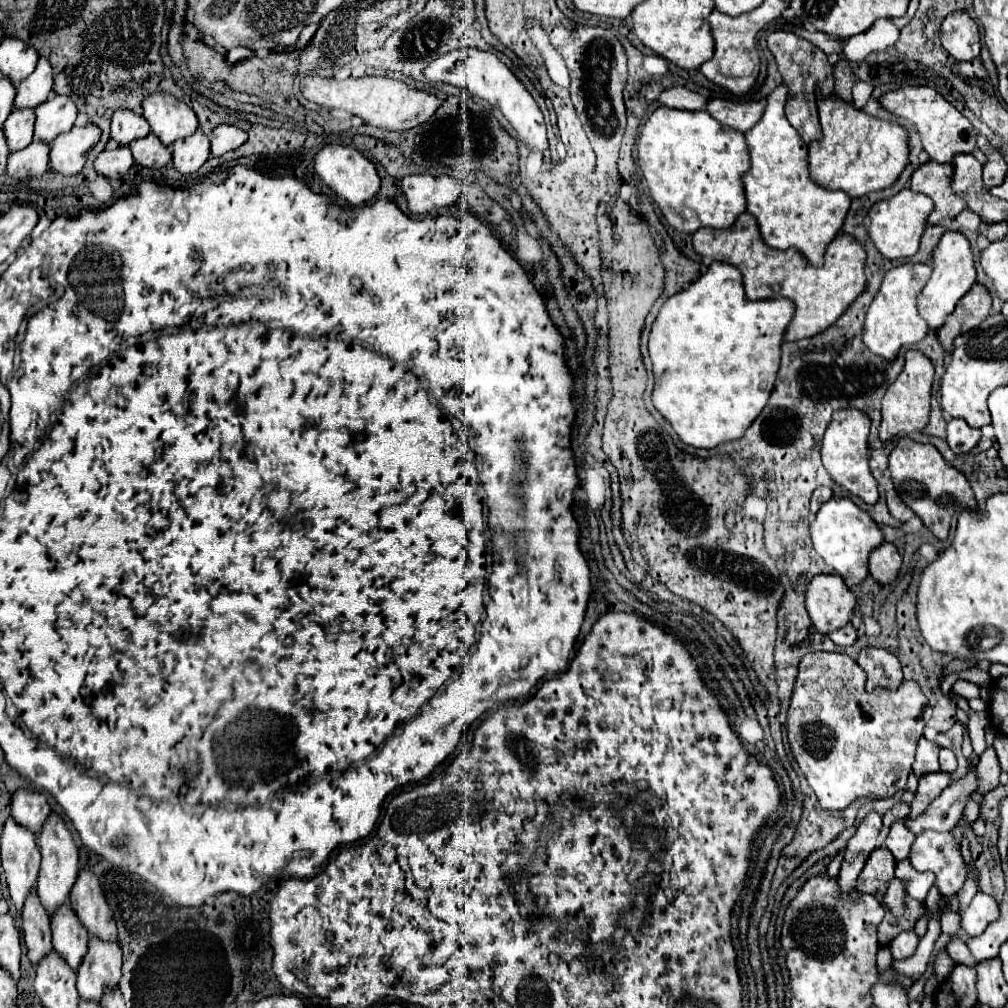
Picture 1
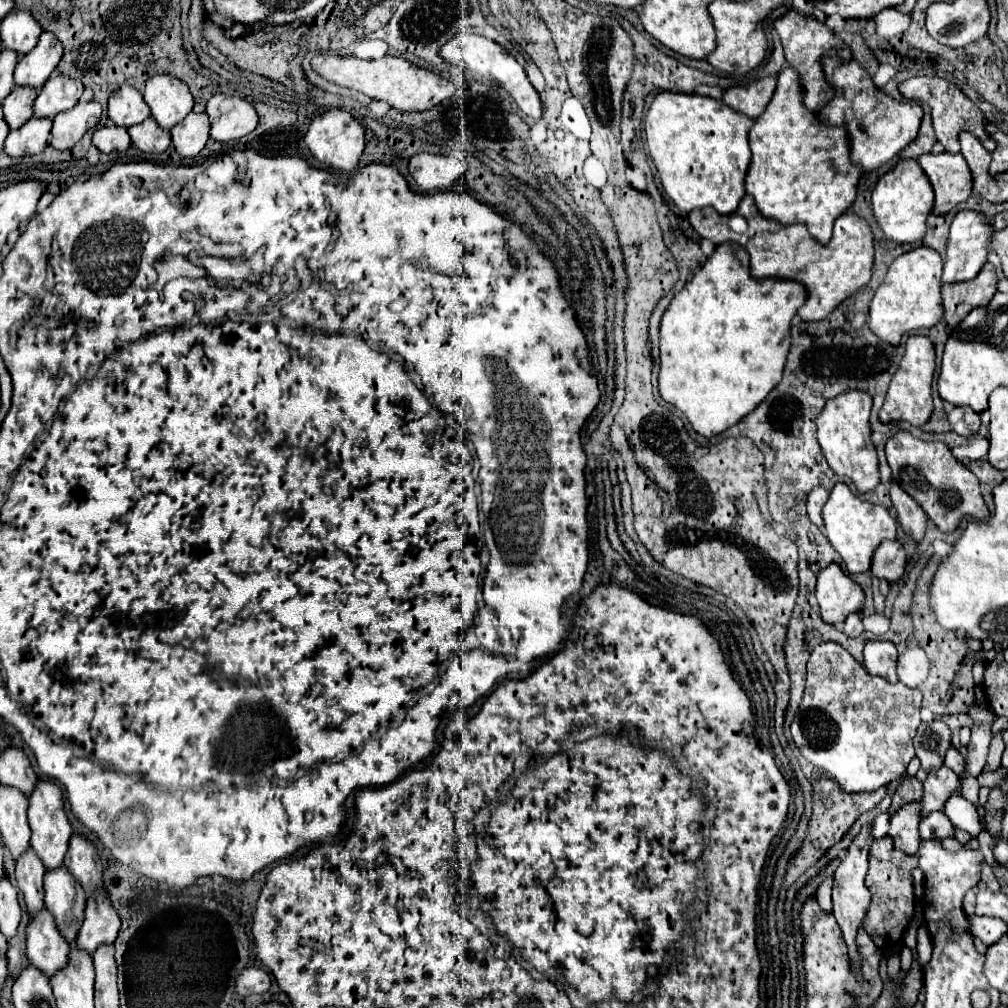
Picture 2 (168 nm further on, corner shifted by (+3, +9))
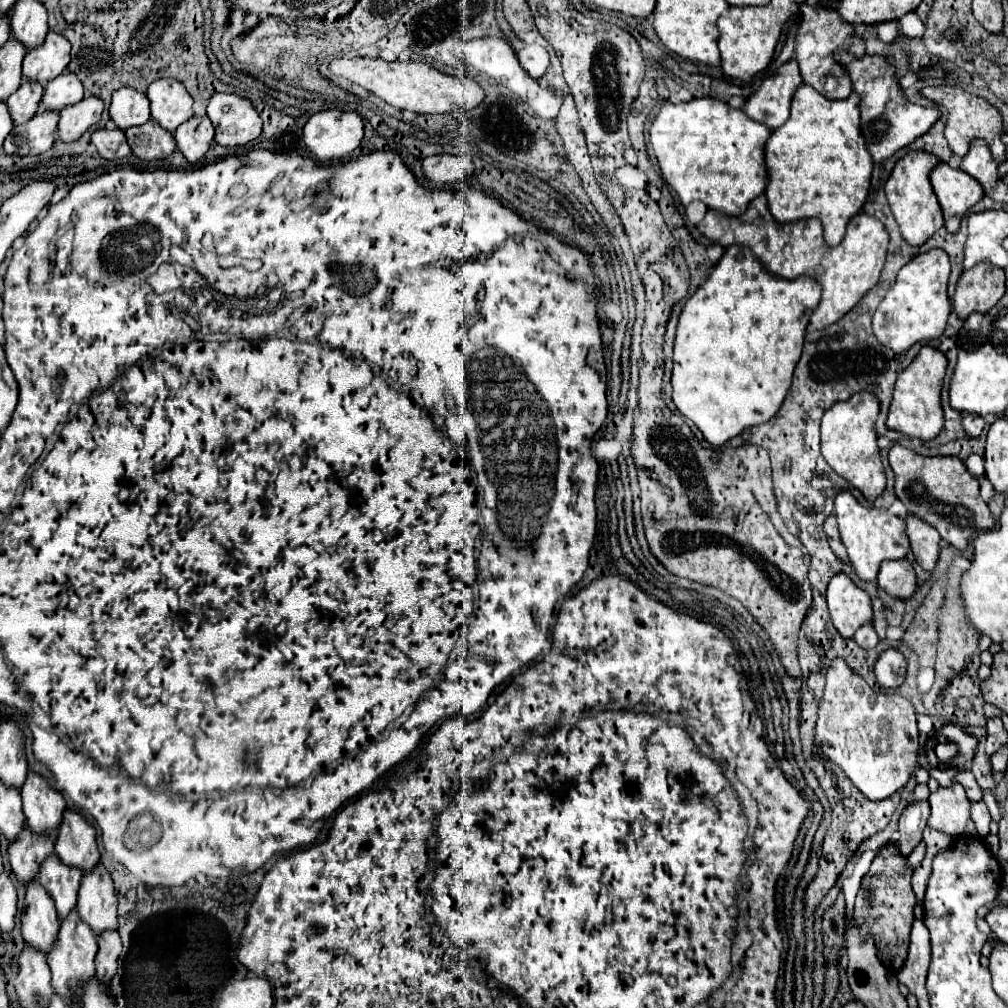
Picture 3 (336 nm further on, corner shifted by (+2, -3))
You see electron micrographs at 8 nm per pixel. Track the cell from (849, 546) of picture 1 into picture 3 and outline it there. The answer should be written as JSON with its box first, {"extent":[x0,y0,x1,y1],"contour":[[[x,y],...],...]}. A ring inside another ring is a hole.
{"extent":[835,491,909,581],"contour":[[[849,491],[835,497],[835,515],[839,521],[841,539],[847,547],[849,561],[863,581],[875,581],[879,565],[887,559],[901,559],[909,553],[909,539],[905,533],[905,519],[889,513],[887,509],[867,509]]]}

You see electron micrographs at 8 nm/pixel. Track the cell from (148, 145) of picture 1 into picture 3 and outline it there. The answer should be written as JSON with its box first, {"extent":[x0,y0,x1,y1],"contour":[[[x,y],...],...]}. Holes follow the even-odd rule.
{"extent":[125,119,177,159],"contour":[[[149,119],[139,127],[129,127],[125,133],[133,155],[139,159],[161,159],[171,155],[177,147],[173,133],[165,131],[155,119]]]}

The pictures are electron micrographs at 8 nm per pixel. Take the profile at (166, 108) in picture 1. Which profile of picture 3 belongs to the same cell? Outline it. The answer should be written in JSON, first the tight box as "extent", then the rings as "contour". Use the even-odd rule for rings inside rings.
{"extent":[147,79,193,133],"contour":[[[157,79],[149,85],[147,97],[151,101],[151,117],[171,133],[193,115],[193,99],[181,81]]]}

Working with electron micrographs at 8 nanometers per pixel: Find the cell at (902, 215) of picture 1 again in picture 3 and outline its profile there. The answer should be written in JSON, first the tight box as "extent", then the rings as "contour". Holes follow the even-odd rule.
{"extent":[885,151,943,245],"contour":[[[911,151],[895,163],[891,177],[885,183],[887,201],[899,223],[901,235],[905,237],[905,241],[909,241],[909,245],[923,245],[937,229],[943,227],[943,213],[929,181],[929,173],[939,163],[939,157],[929,151]]]}

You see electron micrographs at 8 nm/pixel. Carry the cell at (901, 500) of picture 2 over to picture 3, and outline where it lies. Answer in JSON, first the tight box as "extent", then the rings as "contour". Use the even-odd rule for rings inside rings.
{"extent":[905,515,941,573],"contour":[[[909,515],[905,523],[907,523],[907,537],[911,541],[911,551],[915,555],[915,561],[927,573],[933,573],[941,553],[941,535],[937,533],[937,529],[921,523],[921,519],[913,515]]]}

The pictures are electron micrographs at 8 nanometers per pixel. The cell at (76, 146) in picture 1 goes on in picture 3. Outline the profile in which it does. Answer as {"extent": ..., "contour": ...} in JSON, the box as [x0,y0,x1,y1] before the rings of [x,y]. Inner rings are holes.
{"extent":[59,97,103,141],"contour":[[[85,97],[75,105],[69,105],[61,111],[59,119],[59,139],[75,141],[79,139],[91,125],[99,123],[103,111],[103,101],[99,97]]]}

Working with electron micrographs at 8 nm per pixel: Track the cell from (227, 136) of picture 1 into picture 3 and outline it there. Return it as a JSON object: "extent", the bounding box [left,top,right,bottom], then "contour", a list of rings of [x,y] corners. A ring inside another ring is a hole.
{"extent":[207,93,261,147],"contour":[[[215,93],[207,105],[207,117],[215,127],[215,141],[225,147],[241,147],[261,135],[261,117],[249,99],[235,93]]]}

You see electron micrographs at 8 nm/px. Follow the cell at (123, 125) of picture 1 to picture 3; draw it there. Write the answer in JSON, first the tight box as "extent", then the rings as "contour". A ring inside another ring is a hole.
{"extent":[109,87,151,131],"contour":[[[121,87],[113,93],[109,115],[111,115],[111,121],[123,131],[129,127],[147,123],[151,119],[149,99],[131,87]]]}

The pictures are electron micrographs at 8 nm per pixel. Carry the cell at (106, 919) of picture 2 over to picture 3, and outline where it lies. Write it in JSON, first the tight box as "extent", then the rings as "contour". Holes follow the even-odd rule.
{"extent":[77,863,117,935],"contour":[[[97,863],[91,871],[87,871],[81,879],[79,895],[77,895],[77,911],[85,923],[91,925],[93,933],[99,935],[107,929],[117,929],[117,897],[115,897],[115,885],[111,881],[109,871]]]}

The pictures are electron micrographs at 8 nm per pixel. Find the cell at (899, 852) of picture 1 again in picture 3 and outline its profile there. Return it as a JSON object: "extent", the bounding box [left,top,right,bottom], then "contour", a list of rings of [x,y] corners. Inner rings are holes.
{"extent":[899,801,929,857],"contour":[[[913,801],[905,807],[899,817],[899,849],[903,857],[909,857],[911,851],[921,843],[923,829],[929,819],[929,803]]]}

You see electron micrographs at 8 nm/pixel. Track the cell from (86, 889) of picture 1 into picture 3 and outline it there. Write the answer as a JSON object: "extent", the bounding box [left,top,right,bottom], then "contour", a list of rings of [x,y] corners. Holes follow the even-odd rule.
{"extent":[55,809,99,871],"contour":[[[65,809],[57,829],[55,853],[63,863],[91,871],[99,863],[95,827],[81,813]]]}

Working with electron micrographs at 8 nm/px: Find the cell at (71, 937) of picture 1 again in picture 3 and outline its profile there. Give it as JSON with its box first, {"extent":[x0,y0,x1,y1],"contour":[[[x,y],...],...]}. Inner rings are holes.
{"extent":[37,853,83,917],"contour":[[[55,853],[41,863],[41,871],[37,873],[37,879],[53,897],[57,913],[61,917],[65,917],[77,905],[77,889],[81,877],[83,877],[81,869],[65,865]]]}

